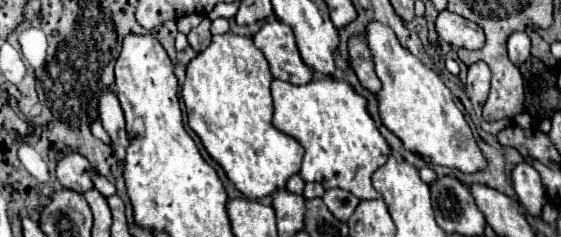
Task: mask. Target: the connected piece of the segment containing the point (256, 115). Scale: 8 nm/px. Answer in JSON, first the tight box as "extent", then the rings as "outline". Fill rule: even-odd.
{"extent":[181,33,305,199],"outline":[[[223,33],[213,35],[211,45],[189,61],[187,79],[181,89],[189,127],[199,135],[211,159],[223,167],[229,181],[247,199],[261,199],[283,187],[301,169],[305,153],[299,141],[281,133],[271,123],[271,79],[269,63],[253,45],[253,39]]]}

